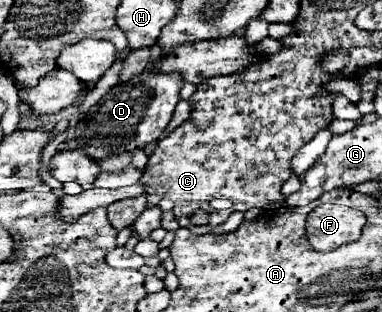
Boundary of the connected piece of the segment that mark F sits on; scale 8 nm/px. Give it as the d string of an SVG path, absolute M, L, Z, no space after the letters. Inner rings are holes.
M324 203L312 209L306 219L308 239L316 251L332 251L360 237L366 217L358 209Z

